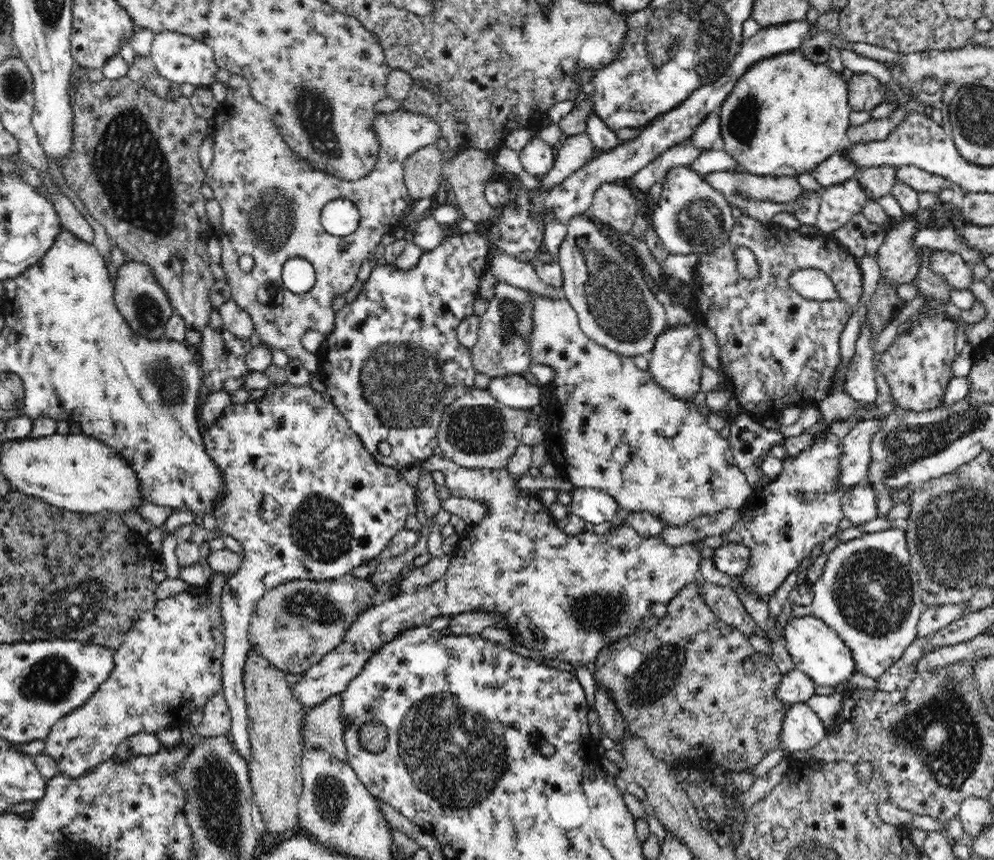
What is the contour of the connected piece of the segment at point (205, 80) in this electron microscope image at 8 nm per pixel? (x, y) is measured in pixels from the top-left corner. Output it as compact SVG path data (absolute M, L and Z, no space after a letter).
M164 30L153 35L150 58L159 76L179 85L190 83L194 86L210 87L216 81L217 63L213 50L199 39L179 31Z

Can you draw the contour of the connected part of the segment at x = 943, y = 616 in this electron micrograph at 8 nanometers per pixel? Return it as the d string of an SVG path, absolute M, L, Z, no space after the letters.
M968 600L960 604L950 603L946 606L926 607L917 625L916 637L926 637L934 634L938 629L948 626L954 620L962 617L962 614L966 614L966 611L964 611L966 606L968 606Z

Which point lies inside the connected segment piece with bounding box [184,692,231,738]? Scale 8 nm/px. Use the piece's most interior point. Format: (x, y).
(216, 720)

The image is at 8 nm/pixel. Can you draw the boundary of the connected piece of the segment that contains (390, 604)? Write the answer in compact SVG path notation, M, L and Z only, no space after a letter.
M439 455L420 460L419 466L421 471L430 473L442 471L452 497L481 500L487 506L487 513L478 524L465 530L462 535L464 544L458 544L448 570L440 580L419 588L415 593L392 595L381 604L362 612L334 652L328 653L302 674L302 679L293 688L292 696L306 711L330 696L341 695L347 690L369 658L388 641L398 638L400 632L426 625L440 615L454 617L470 612L499 614L501 617L491 624L493 628L510 628L517 644L542 652L548 656L548 660L558 660L562 664L595 662L598 653L606 646L639 632L643 622L651 618L653 612L650 605L653 602L667 604L700 575L701 550L704 546L701 541L697 542L697 546L667 546L657 537L644 538L634 527L624 524L611 528L604 535L585 530L568 535L556 524L557 520L552 517L541 494L522 489L520 479L504 468L468 469Z

